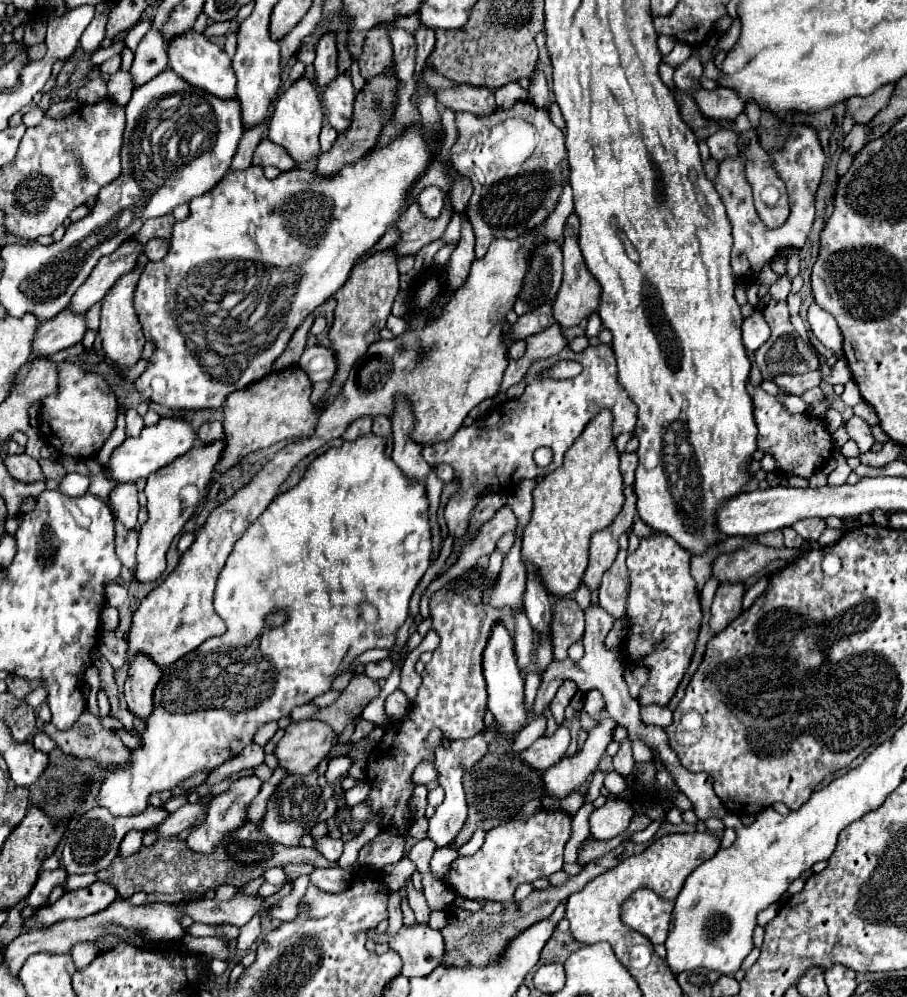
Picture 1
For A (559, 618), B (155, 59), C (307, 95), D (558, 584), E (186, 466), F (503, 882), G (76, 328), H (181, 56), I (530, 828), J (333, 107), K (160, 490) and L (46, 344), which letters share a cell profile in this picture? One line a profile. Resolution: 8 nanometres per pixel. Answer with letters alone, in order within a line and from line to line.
A
B
C
D
E K
F I
G L
H
J

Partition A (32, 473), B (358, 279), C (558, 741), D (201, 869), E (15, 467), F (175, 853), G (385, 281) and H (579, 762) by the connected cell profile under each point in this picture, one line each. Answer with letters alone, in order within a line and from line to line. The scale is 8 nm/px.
A E
B G
C
D F
H

